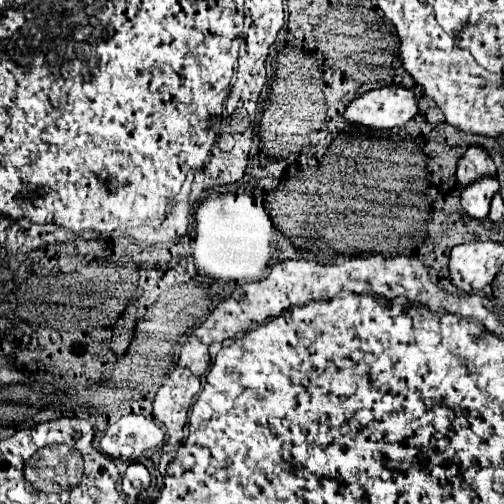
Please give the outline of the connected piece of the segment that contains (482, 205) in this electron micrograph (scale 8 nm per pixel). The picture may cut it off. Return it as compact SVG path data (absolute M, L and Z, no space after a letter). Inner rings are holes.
M484 176L484 180L476 180L476 184L462 190L462 208L472 218L486 218L490 210L490 200L498 192L498 180L494 176Z

